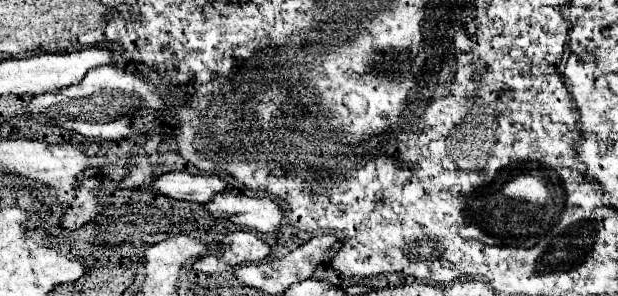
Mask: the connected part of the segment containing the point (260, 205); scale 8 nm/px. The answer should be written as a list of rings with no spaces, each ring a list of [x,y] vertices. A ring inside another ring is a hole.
[[[221,192],[213,196],[203,208],[213,218],[227,218],[239,226],[253,228],[257,232],[275,232],[281,226],[283,212],[269,198],[249,198],[243,194]]]

